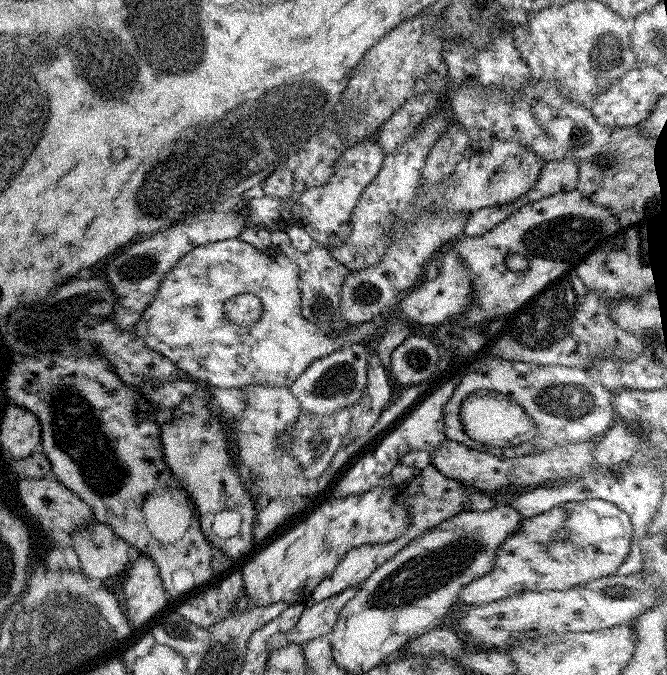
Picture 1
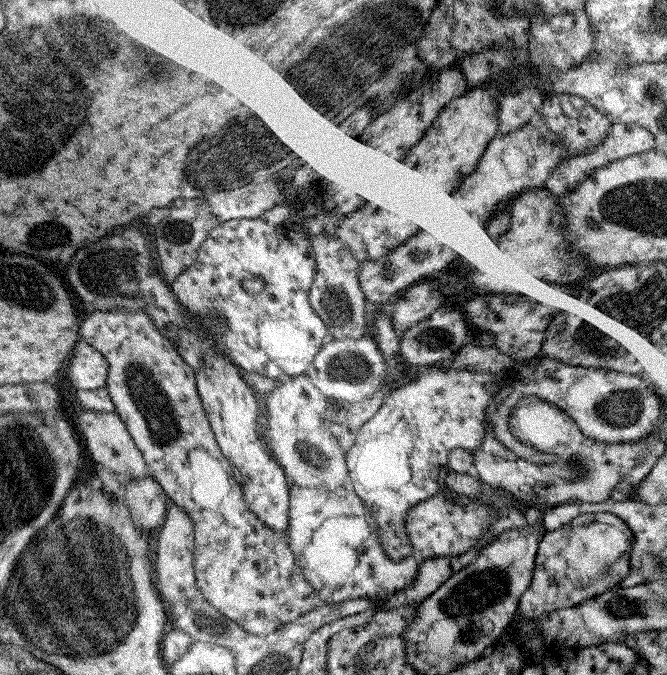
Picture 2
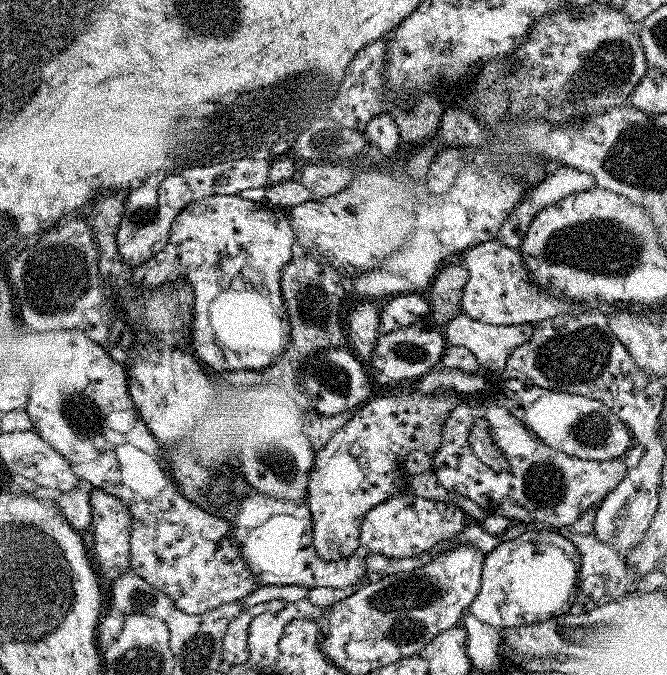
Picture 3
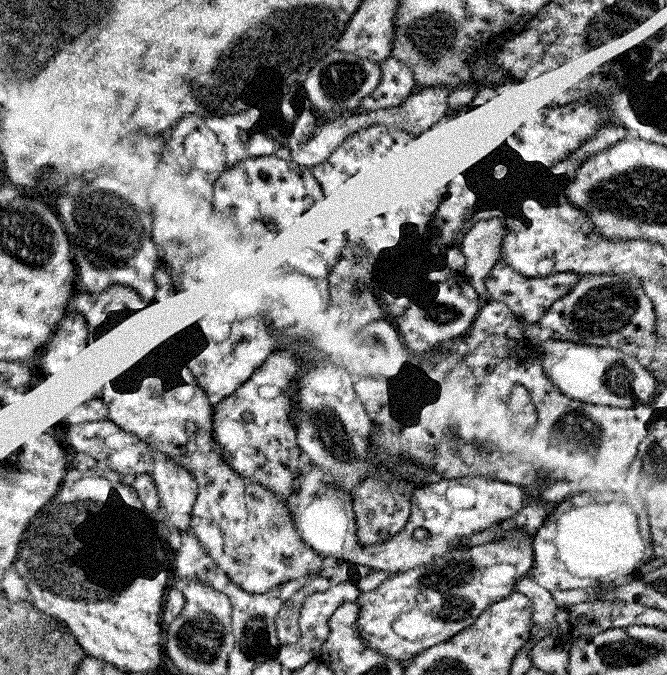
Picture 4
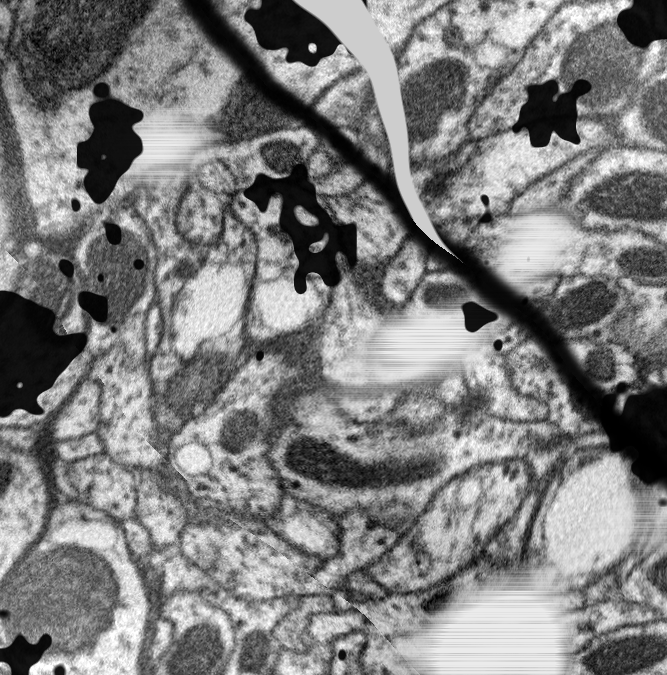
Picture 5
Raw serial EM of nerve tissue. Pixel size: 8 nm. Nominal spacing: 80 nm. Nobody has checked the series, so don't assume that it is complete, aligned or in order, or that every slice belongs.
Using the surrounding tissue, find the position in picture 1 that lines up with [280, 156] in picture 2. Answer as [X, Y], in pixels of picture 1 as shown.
[242, 176]

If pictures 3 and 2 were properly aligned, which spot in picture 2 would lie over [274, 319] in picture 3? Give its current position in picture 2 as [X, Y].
[304, 335]

